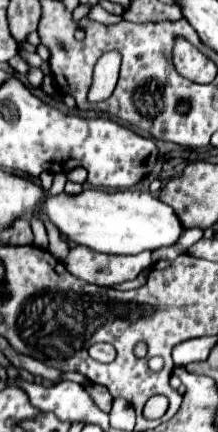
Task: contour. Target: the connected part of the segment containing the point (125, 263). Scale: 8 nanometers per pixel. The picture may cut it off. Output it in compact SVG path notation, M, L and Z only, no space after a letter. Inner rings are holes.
M77 245L69 251L63 265L77 279L101 287L113 287L123 281L133 281L153 265L153 259L149 251L143 251L141 255L105 255Z

